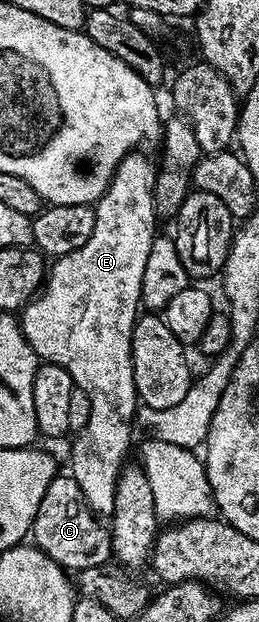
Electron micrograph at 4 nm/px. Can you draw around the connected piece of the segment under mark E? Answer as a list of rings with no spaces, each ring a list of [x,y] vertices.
[[[137,150],[129,152],[126,158],[122,158],[122,162],[116,167],[116,172],[112,175],[112,181],[108,183],[108,189],[101,194],[100,199],[94,205],[96,210],[94,234],[90,234],[90,239],[86,242],[86,246],[82,246],[82,250],[74,250],[74,254],[66,254],[51,261],[50,267],[46,272],[46,279],[38,295],[24,305],[18,316],[20,328],[24,331],[24,336],[30,342],[30,346],[36,352],[37,357],[49,364],[62,366],[62,370],[66,370],[66,374],[70,374],[73,385],[81,388],[86,394],[86,398],[90,398],[90,418],[86,421],[84,429],[75,433],[73,439],[76,441],[72,444],[70,475],[74,478],[74,482],[78,482],[78,490],[82,490],[82,494],[86,498],[88,505],[91,506],[92,511],[101,518],[108,518],[112,515],[114,494],[118,486],[120,471],[123,470],[126,461],[129,459],[128,447],[132,444],[132,432],[134,433],[134,421],[138,409],[138,397],[134,386],[134,366],[132,365],[132,331],[136,329],[138,313],[141,311],[139,308],[142,308],[140,295],[142,294],[142,278],[146,274],[146,258],[150,258],[150,246],[158,234],[158,228],[156,228],[158,217],[154,210],[154,186],[156,185],[158,168],[154,163],[153,157],[151,160],[150,157],[143,156],[142,153],[143,151]]]

